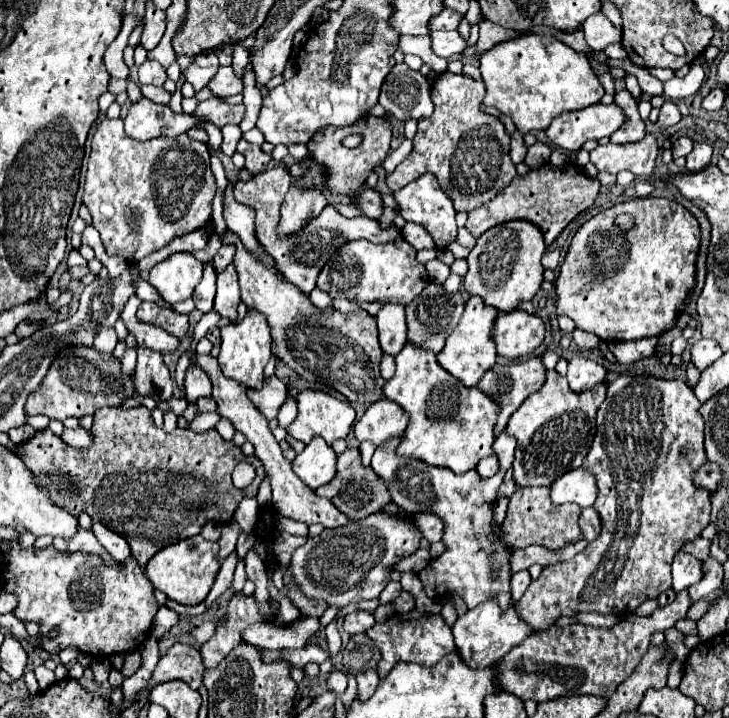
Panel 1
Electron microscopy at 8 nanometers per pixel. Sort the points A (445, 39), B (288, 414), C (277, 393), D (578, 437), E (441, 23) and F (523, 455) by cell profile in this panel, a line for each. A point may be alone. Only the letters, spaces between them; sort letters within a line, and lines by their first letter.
A
B
C
D F
E

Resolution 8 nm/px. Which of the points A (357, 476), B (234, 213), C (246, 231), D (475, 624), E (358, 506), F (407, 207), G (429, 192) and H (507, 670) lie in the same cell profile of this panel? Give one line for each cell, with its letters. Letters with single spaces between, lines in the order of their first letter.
A E
B C
D
F G
H

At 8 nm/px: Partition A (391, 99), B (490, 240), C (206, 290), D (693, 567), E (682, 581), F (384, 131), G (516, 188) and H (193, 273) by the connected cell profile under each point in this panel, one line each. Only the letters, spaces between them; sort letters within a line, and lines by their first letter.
A
B
C
D E
F
G
H

